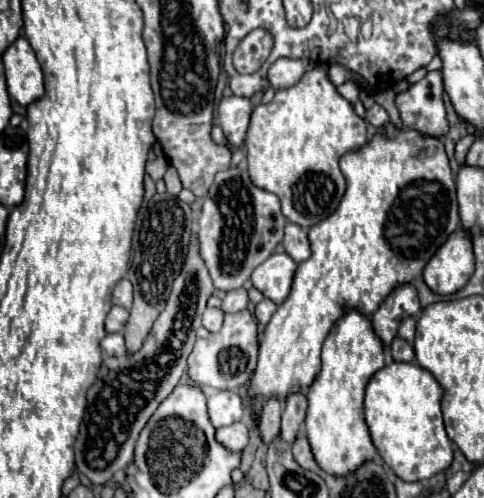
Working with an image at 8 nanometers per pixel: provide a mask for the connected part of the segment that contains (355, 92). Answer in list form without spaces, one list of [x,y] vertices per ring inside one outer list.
[[[345,82],[344,84],[337,87],[337,91],[343,96],[349,99],[349,102],[354,104],[359,99],[359,88],[358,86],[351,82]]]

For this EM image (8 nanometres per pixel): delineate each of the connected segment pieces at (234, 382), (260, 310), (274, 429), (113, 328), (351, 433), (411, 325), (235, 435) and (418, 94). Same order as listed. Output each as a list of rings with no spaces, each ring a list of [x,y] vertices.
[[[249,309],[227,313],[225,323],[217,333],[209,333],[205,339],[197,339],[189,355],[189,377],[197,385],[213,389],[239,389],[245,385],[257,365],[257,323]]]
[[[263,299],[263,301],[255,307],[255,317],[259,319],[259,323],[267,325],[267,323],[269,323],[269,319],[271,319],[271,315],[275,313],[275,309],[277,309],[277,305],[275,305],[273,301]]]
[[[269,397],[263,405],[263,413],[261,413],[261,437],[265,443],[269,443],[273,437],[279,435],[279,423],[281,423],[281,411],[283,411],[283,403],[275,397]]]
[[[111,307],[105,319],[105,331],[107,333],[121,333],[125,327],[125,321],[129,319],[129,311],[123,307]]]
[[[357,309],[347,311],[331,327],[323,343],[321,371],[307,389],[309,407],[303,429],[317,463],[327,473],[349,473],[349,469],[357,469],[361,461],[375,457],[375,447],[363,415],[363,393],[373,373],[381,367],[385,367],[383,341],[377,337],[371,319]]]
[[[413,317],[403,319],[401,325],[399,325],[399,329],[397,329],[397,337],[405,339],[407,343],[413,343],[413,337],[415,337],[415,325],[417,325],[417,321],[415,321]]]
[[[241,421],[233,423],[229,427],[221,427],[221,429],[217,429],[217,441],[221,441],[221,445],[225,445],[227,449],[241,451],[249,443],[249,429]]]
[[[439,71],[427,73],[407,93],[399,93],[395,103],[405,127],[419,129],[425,135],[447,133],[445,105],[443,105],[443,77]]]

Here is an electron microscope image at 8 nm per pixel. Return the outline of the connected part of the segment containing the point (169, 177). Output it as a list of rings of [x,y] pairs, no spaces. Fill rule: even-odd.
[[[169,167],[169,171],[165,173],[165,185],[171,195],[177,195],[181,191],[181,179],[173,167]]]

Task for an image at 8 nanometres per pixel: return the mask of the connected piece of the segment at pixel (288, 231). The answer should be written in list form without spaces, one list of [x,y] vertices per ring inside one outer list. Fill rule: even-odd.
[[[287,223],[287,225],[285,225],[283,247],[285,247],[285,253],[287,253],[295,263],[305,261],[305,257],[309,257],[309,239],[307,239],[307,231],[301,229],[299,225]]]

